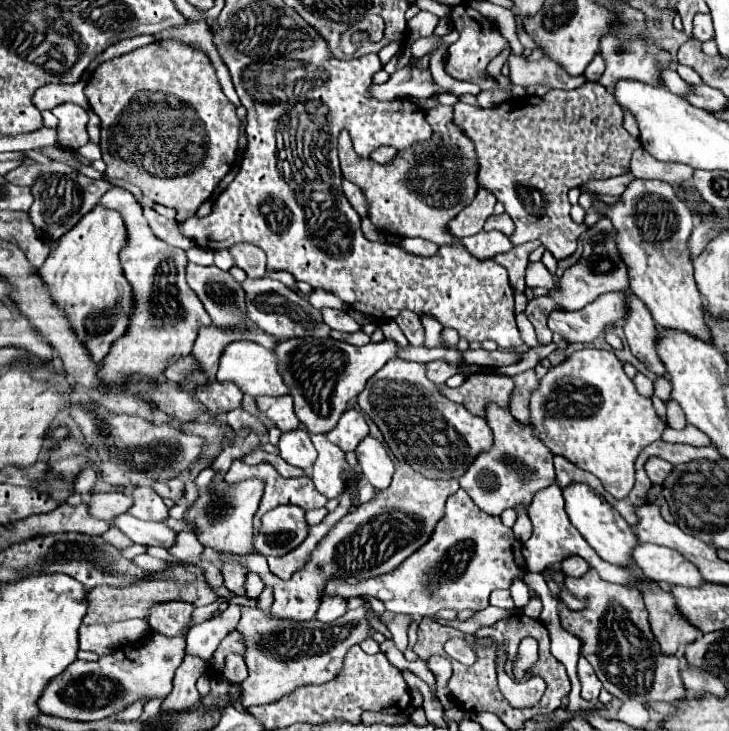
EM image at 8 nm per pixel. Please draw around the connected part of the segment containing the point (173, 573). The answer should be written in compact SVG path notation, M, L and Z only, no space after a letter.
M187 565L187 567L175 567L167 569L161 575L157 575L151 581L143 581L137 585L129 585L125 589L115 589L115 587L95 587L89 591L89 609L87 615L83 617L83 623L115 623L115 621L125 621L131 617L147 619L149 611L157 603L167 603L167 601L187 601L197 607L209 605L217 599L217 595L205 585L205 577L199 567Z

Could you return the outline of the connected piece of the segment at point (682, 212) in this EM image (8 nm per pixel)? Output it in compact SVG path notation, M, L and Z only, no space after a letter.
M635 179L621 201L605 211L617 229L617 247L629 267L631 291L637 295L661 329L677 329L711 343L705 323L705 303L693 279L689 237L693 229L691 209L675 195L675 187L665 181Z

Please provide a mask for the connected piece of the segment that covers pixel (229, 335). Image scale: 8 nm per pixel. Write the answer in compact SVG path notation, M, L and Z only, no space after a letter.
M215 325L199 329L199 337L195 341L193 355L195 355L195 361L201 365L201 369L211 377L211 381L215 379L215 373L217 373L217 367L219 367L219 355L223 355L223 347L227 347L227 343L233 343L235 339L247 339L247 341L259 343L267 349L273 349L279 343L275 337L265 335L257 329L251 329L251 331L223 331Z

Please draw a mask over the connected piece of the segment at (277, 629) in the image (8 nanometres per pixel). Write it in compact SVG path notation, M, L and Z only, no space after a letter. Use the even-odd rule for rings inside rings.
M243 607L243 617L237 625L237 631L243 631L243 657L249 669L249 677L239 685L241 705L249 709L251 705L273 703L295 691L295 687L331 681L343 667L349 647L367 639L373 629L365 621L365 607L347 611L335 623L325 625L313 625L313 621L275 619L271 611Z

